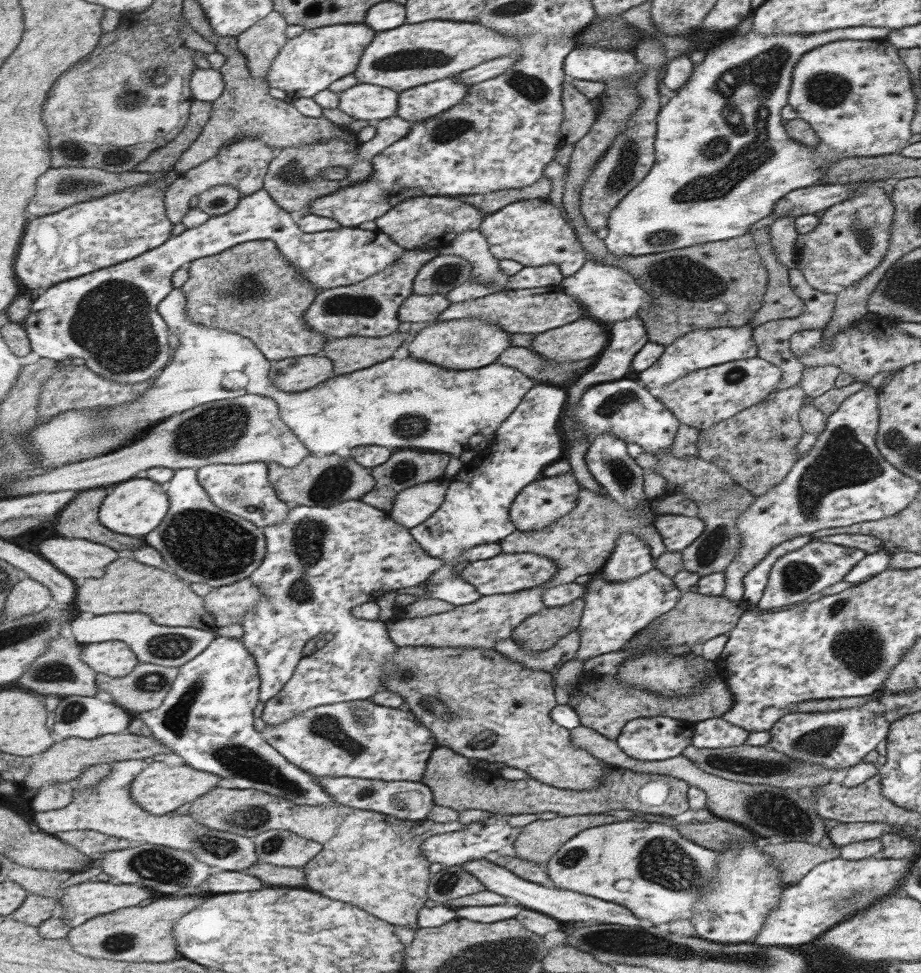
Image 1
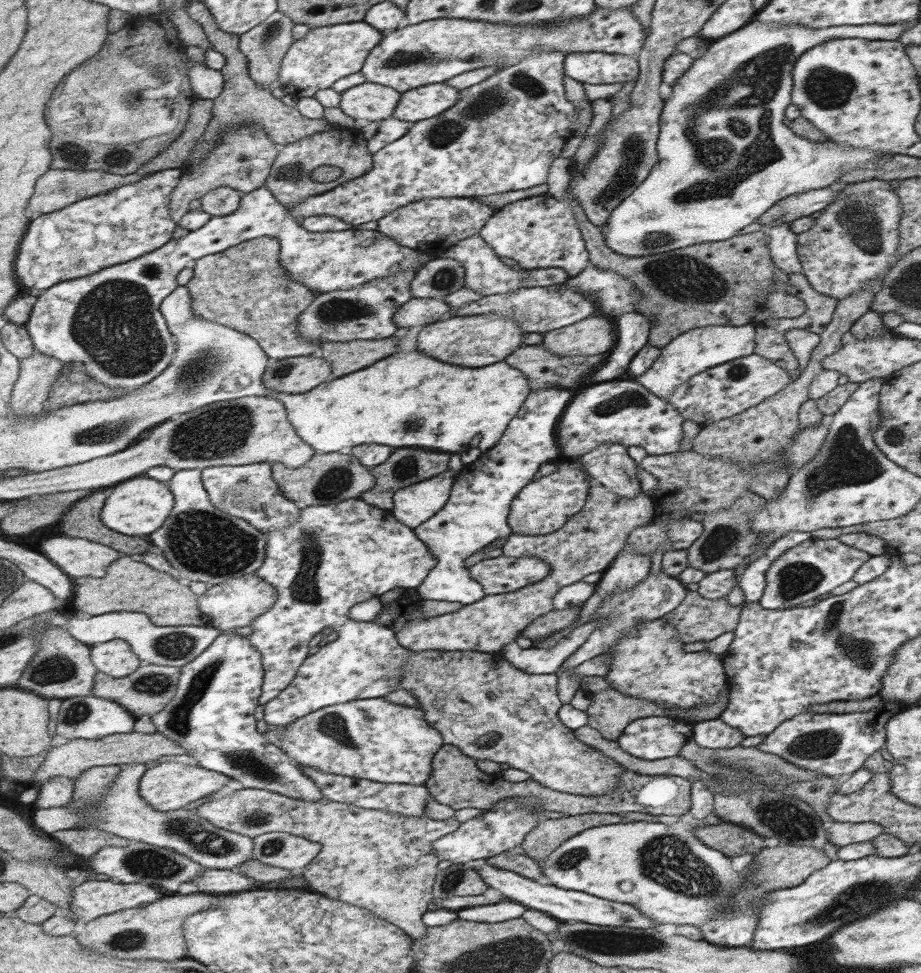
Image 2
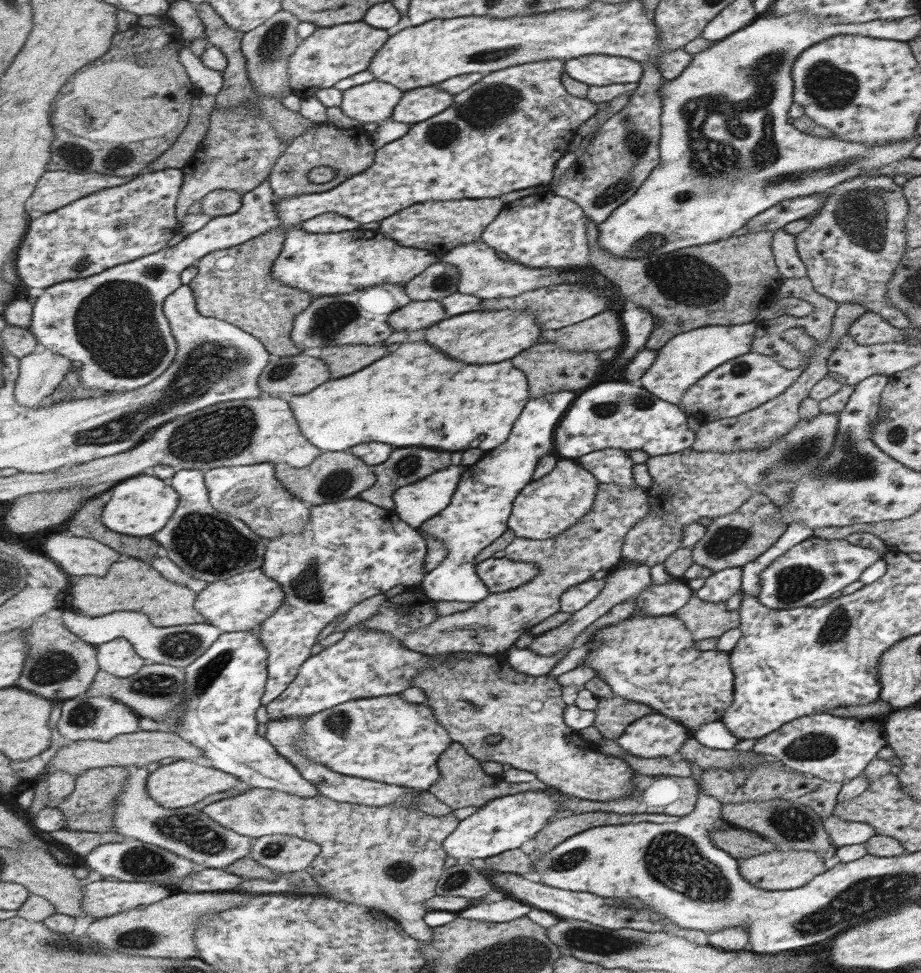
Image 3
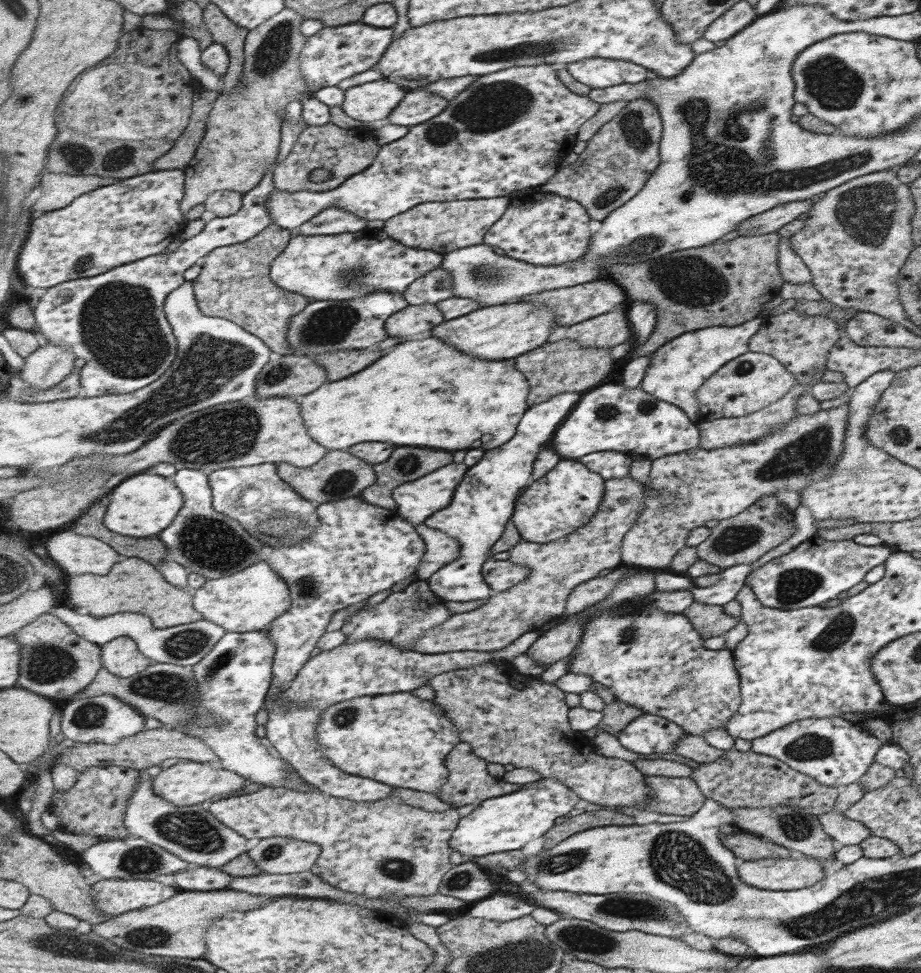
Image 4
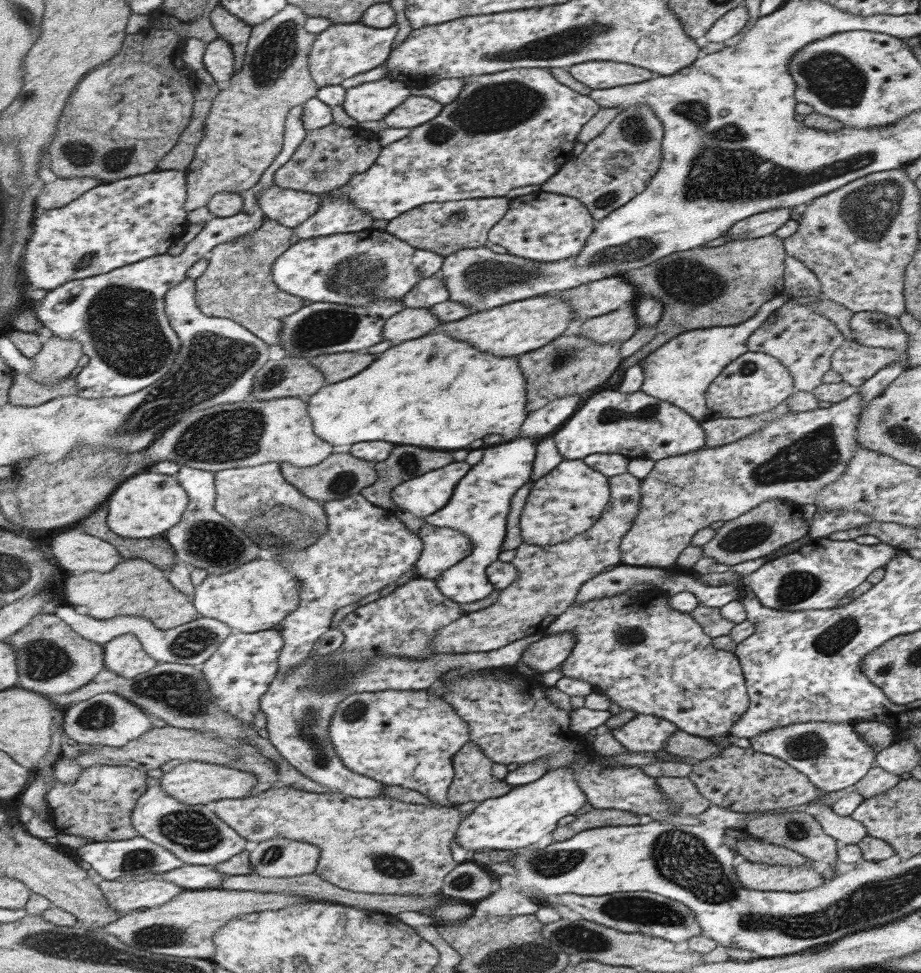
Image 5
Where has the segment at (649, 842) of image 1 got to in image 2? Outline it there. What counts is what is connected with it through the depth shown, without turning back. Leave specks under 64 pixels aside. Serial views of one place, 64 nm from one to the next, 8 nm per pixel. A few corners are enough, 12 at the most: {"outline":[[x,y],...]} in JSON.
{"outline":[[691,820],[606,824],[538,862],[549,884],[699,928],[743,880]]}

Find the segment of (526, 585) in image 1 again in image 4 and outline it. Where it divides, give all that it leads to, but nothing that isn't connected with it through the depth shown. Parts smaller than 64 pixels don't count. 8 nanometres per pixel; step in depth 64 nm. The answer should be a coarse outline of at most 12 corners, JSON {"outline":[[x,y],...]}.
{"outline":[[508,559],[483,562],[481,574],[491,593],[525,581],[530,568]]}

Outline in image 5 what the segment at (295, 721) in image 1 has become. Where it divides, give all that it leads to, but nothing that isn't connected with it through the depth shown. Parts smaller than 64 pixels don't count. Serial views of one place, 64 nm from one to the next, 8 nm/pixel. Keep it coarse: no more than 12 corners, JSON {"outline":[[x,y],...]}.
{"outline":[[363,692],[335,709],[343,764],[450,806],[470,740],[442,696]]}

